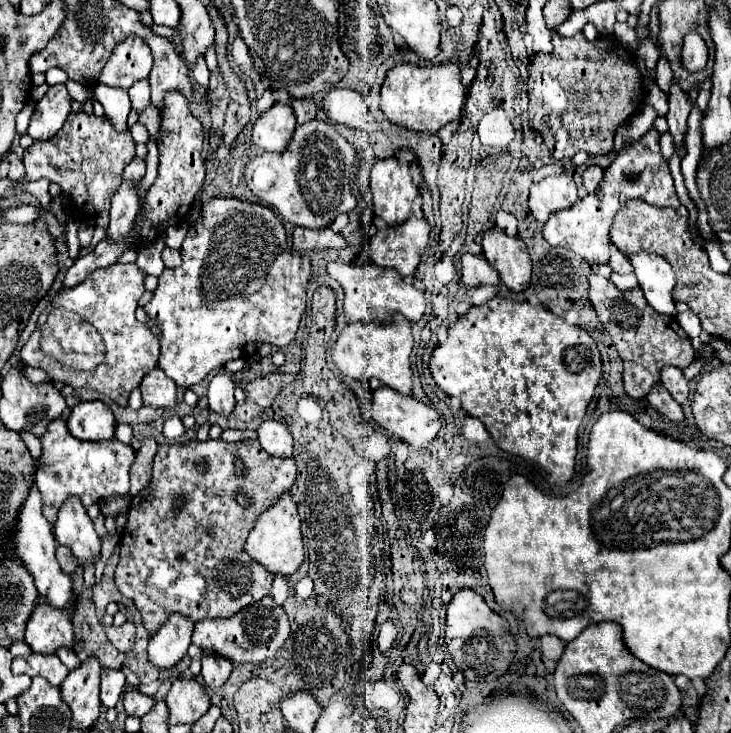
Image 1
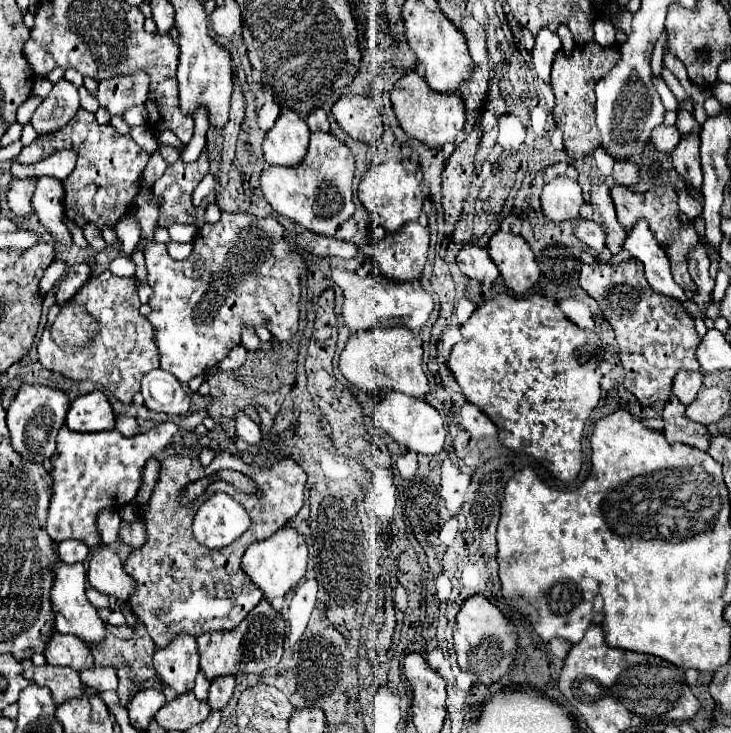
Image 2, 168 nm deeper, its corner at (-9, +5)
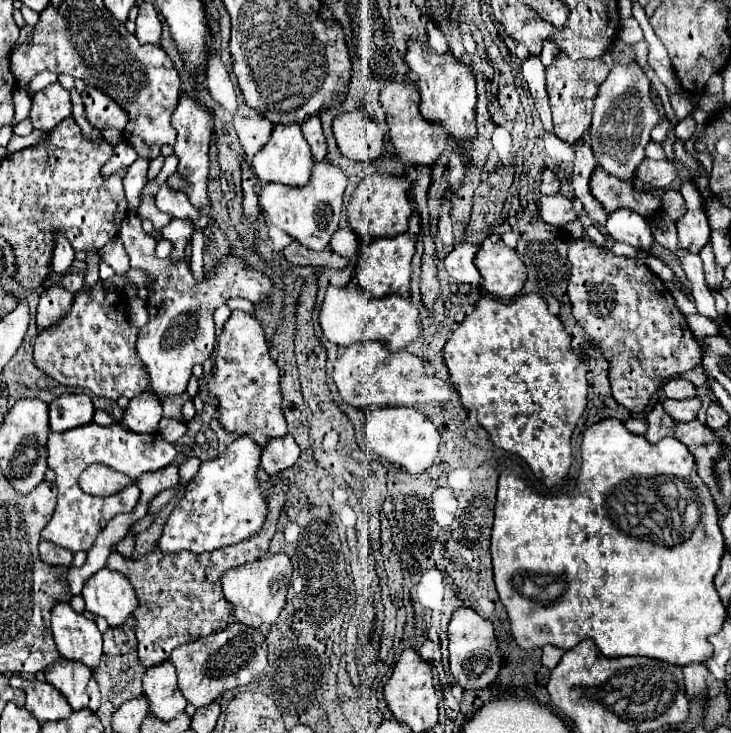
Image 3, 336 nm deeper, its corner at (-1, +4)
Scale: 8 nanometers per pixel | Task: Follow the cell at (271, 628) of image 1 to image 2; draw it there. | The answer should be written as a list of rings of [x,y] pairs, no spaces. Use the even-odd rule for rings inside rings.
[[[262,599],[250,615],[232,631],[208,631],[206,635],[196,637],[200,653],[200,669],[212,681],[220,675],[238,675],[238,673],[262,673],[274,667],[282,659],[286,621],[272,607],[268,599]]]

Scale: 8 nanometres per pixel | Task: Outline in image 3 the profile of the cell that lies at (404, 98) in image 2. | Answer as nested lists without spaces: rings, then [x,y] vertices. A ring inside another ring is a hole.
[[[392,82],[392,84],[384,86],[380,92],[380,104],[386,112],[386,122],[388,122],[386,136],[390,140],[390,146],[394,148],[390,152],[390,156],[400,160],[402,164],[430,166],[432,168],[436,164],[436,160],[440,158],[440,154],[446,150],[448,134],[442,128],[434,128],[428,120],[424,120],[420,116],[420,110],[418,110],[420,96],[418,96],[416,84]]]

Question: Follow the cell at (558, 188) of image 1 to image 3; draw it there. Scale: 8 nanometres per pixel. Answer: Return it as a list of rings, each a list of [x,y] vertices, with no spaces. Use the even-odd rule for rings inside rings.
[[[562,194],[540,196],[540,214],[542,214],[542,220],[546,224],[552,224],[552,226],[568,224],[568,222],[574,222],[578,218],[574,208],[572,208],[572,200],[568,200]]]

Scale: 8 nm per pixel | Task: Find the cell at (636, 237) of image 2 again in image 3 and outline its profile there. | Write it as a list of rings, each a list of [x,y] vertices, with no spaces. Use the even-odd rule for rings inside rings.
[[[618,208],[608,214],[606,230],[616,242],[632,244],[634,248],[640,248],[640,250],[648,250],[654,240],[652,232],[646,224],[646,218],[642,218],[636,212],[630,212],[626,208]]]

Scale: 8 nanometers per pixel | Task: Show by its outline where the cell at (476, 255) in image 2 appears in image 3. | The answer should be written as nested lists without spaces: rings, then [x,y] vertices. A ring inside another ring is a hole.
[[[458,242],[456,248],[444,258],[444,266],[452,278],[458,282],[470,284],[470,286],[480,286],[482,276],[474,264],[474,256],[478,252],[478,246],[470,242]]]

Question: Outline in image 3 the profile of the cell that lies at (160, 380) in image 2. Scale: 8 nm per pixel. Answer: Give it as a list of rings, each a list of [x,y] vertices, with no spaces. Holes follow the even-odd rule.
[[[144,390],[136,398],[130,400],[128,408],[124,410],[122,424],[132,432],[156,432],[158,422],[162,418],[162,404],[156,394],[150,390]]]

